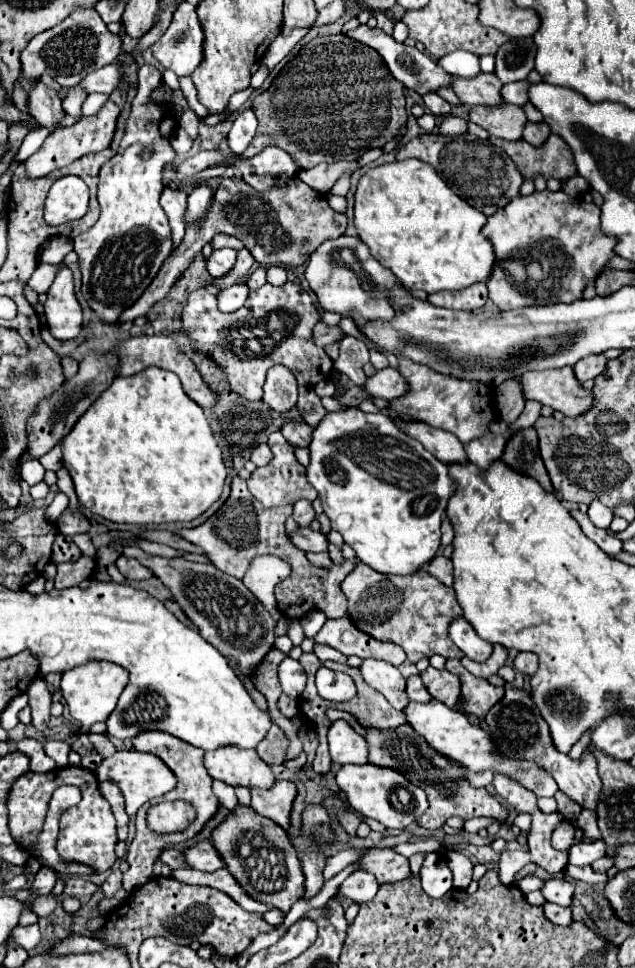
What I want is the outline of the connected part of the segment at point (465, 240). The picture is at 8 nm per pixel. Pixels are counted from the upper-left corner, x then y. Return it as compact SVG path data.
M416 158L402 162L390 162L370 168L358 182L354 196L354 226L360 240L370 248L372 256L390 268L408 290L426 290L428 294L438 290L462 290L474 282L486 282L494 264L492 244L480 234L486 216L468 206L456 196L442 178Z

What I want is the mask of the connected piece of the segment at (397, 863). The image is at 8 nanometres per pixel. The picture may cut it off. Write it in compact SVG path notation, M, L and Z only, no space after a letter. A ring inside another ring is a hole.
M358 848L358 852L362 852L362 856L358 858L358 870L374 874L380 884L398 882L398 880L404 880L404 878L410 876L408 858L398 854L398 852L394 852L394 848Z

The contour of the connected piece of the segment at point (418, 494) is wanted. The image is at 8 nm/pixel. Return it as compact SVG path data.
M348 406L344 410L328 412L320 420L320 424L312 430L312 442L310 442L308 448L310 448L310 464L306 468L306 478L316 488L318 496L322 500L324 514L330 518L332 530L336 530L336 532L342 534L344 542L354 548L354 552L356 552L356 556L358 556L360 562L368 564L372 570L376 570L380 574L412 574L412 572L416 572L418 568L422 568L426 562L430 562L438 554L438 548L440 548L440 524L442 524L442 516L444 516L444 510L446 510L446 502L448 502L450 494L454 492L454 488L452 488L454 484L448 478L446 464L440 462L438 458L434 458L418 440L408 438L404 432L400 432L392 424L392 420L386 414L382 414L382 412L366 414L360 408L356 408L356 406Z

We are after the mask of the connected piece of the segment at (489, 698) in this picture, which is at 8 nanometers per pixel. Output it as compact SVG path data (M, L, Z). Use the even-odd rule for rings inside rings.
M448 660L446 668L462 680L462 696L460 696L460 712L474 714L478 718L484 718L484 714L504 696L504 688L492 686L488 680L480 680L474 674L468 674L464 666L458 660Z

